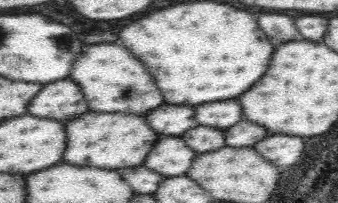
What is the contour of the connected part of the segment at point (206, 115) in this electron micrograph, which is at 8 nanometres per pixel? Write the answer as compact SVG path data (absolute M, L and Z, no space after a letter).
M214 101L194 107L194 119L198 125L228 129L230 125L240 121L240 105L236 101Z

